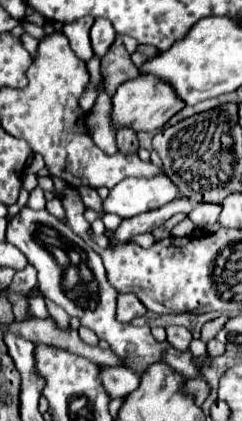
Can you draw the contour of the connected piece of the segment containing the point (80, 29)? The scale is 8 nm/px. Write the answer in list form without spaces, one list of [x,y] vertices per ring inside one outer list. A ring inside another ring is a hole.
[[[79,18],[75,22],[64,24],[61,32],[67,36],[71,50],[81,58],[89,60],[93,56],[91,44],[89,44],[89,30],[93,26],[93,18]]]

